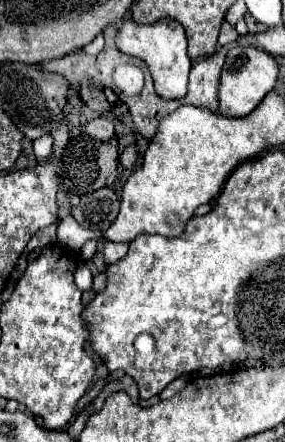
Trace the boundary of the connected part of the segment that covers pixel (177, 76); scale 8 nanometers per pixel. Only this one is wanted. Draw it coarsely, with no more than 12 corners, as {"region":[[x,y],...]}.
{"region":[[122,25],[116,45],[142,59],[164,99],[188,91],[184,27]]}

